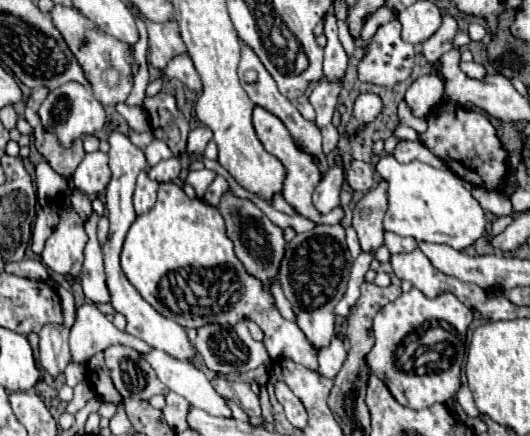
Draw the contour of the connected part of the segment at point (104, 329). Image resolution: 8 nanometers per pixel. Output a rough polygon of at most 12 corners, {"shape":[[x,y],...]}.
{"shape":[[94,305],[76,311],[70,329],[72,361],[86,363],[110,345],[140,353],[148,343],[126,335]]}

